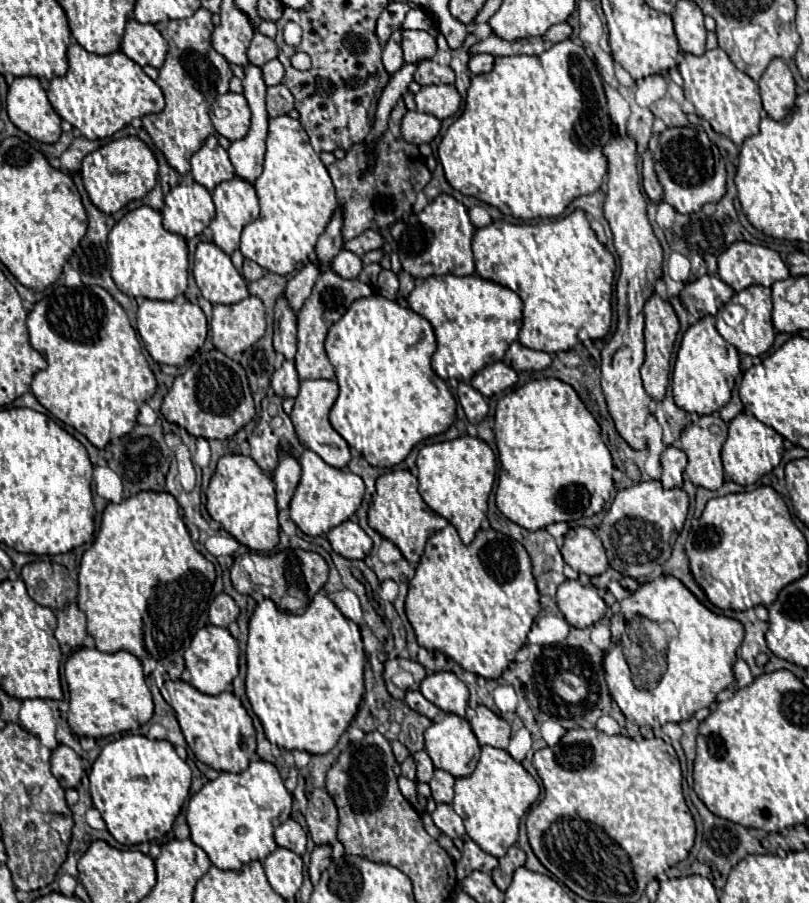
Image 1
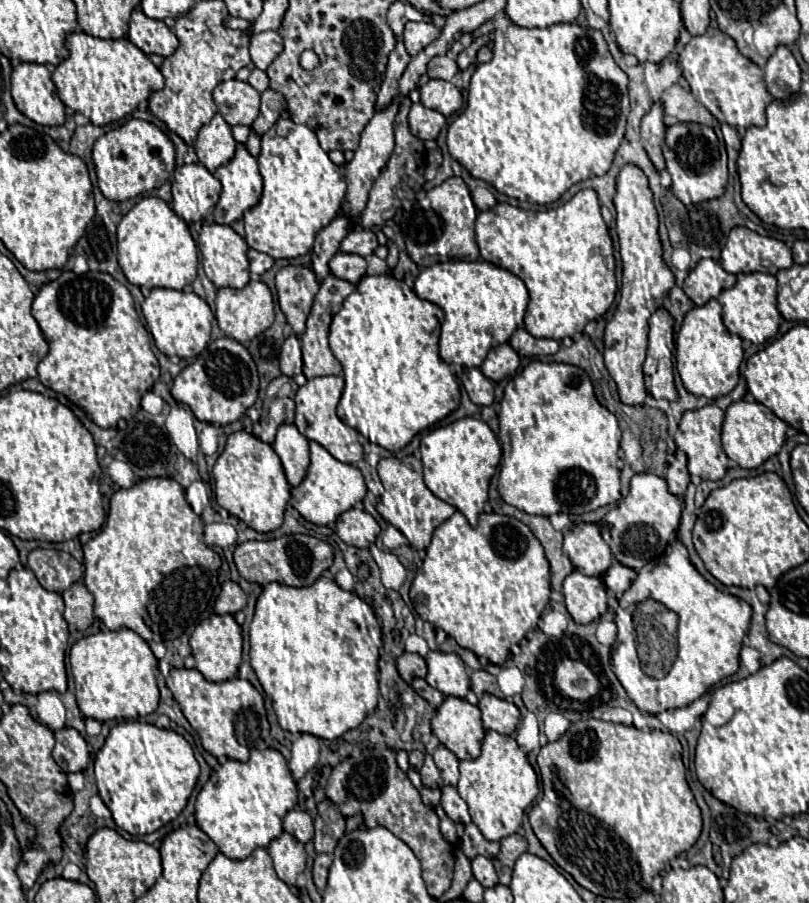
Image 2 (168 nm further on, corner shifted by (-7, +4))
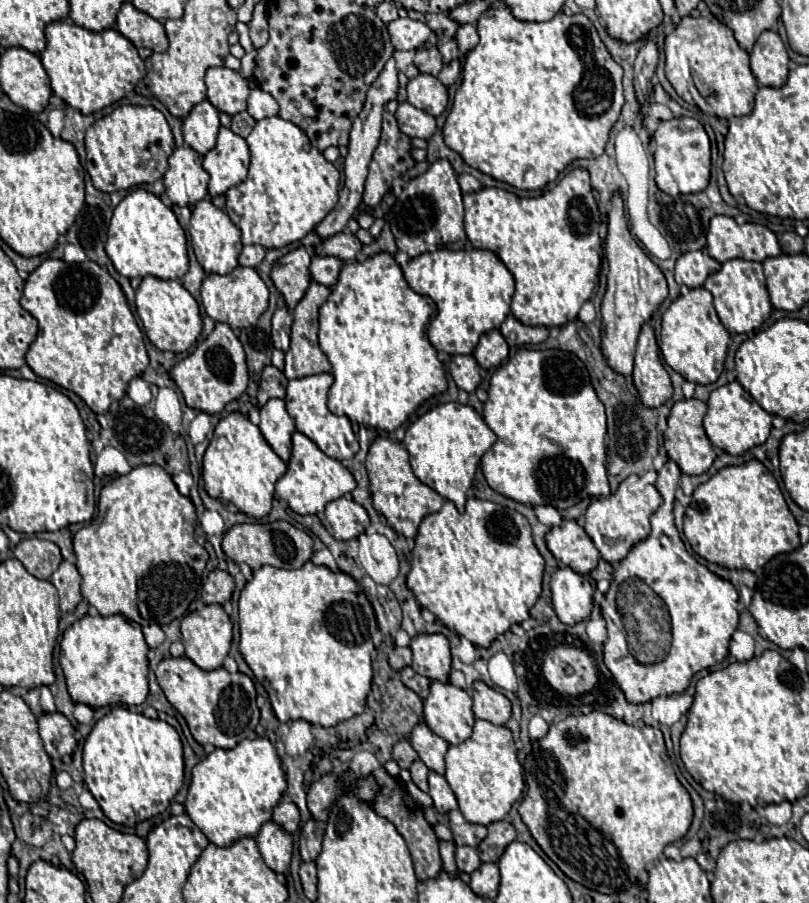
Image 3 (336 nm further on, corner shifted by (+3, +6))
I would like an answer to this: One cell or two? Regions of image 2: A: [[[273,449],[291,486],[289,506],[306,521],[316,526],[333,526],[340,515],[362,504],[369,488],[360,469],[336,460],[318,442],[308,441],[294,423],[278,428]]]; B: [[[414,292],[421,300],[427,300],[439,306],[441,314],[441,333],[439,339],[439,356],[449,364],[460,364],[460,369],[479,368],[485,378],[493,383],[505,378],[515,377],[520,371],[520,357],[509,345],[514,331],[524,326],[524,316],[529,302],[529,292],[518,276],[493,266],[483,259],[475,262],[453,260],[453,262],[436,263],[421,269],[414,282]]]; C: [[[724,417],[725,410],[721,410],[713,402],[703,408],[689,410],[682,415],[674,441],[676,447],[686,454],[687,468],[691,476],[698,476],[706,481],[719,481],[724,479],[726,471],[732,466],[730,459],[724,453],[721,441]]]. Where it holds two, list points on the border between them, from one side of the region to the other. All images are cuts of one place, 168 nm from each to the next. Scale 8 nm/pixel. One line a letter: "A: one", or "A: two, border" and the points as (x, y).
A: two, border (309, 441), (309, 466), (301, 481), (291, 488)
B: two, border (508, 343), (506, 342), (493, 348), (485, 356), (479, 367)
C: one

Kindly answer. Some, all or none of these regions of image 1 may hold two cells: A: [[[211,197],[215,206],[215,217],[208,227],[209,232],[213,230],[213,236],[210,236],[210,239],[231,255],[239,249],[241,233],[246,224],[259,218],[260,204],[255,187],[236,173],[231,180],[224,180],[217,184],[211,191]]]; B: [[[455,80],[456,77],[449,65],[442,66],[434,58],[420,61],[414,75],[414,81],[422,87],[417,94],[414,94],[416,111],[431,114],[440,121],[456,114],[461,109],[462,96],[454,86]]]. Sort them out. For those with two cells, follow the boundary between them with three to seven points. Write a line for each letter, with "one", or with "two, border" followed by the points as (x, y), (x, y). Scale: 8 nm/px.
A: one
B: two, border (453, 85), (446, 83), (425, 84), (421, 86)

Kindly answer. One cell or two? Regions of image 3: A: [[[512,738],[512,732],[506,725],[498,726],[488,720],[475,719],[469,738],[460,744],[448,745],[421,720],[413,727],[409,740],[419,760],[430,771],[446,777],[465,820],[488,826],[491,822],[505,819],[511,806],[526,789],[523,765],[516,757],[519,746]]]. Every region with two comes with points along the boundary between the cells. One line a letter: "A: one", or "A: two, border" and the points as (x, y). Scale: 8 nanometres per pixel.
A: two, border (449, 745), (444, 755), (443, 774)

